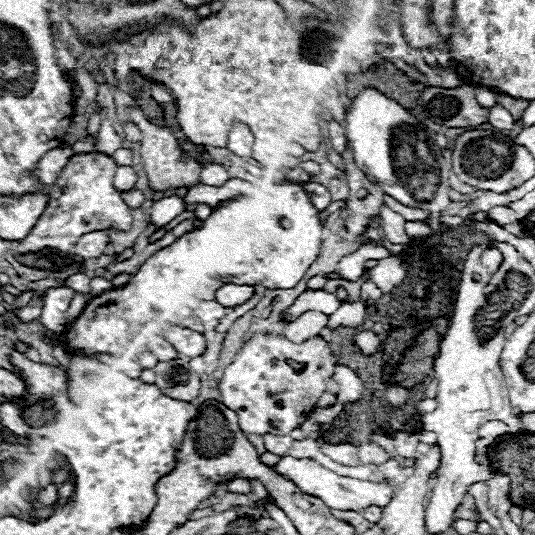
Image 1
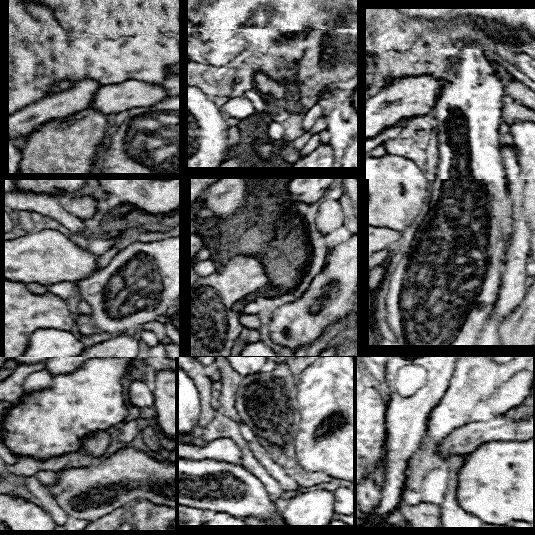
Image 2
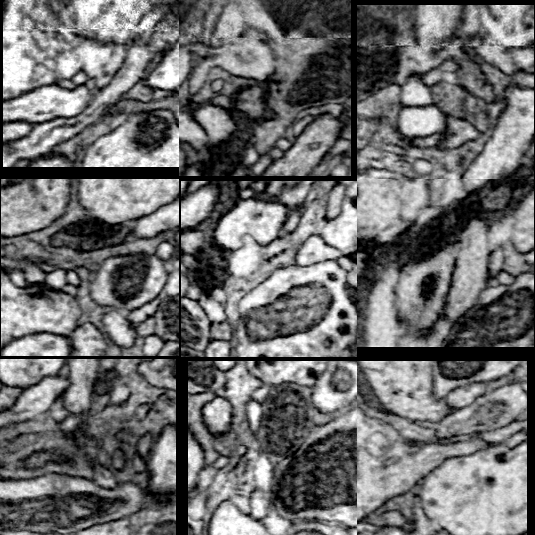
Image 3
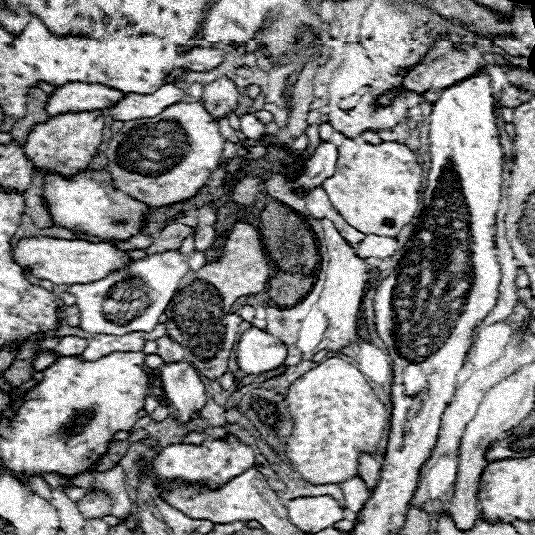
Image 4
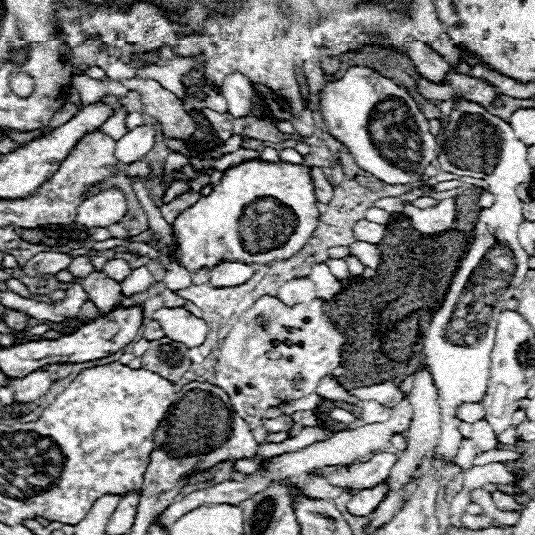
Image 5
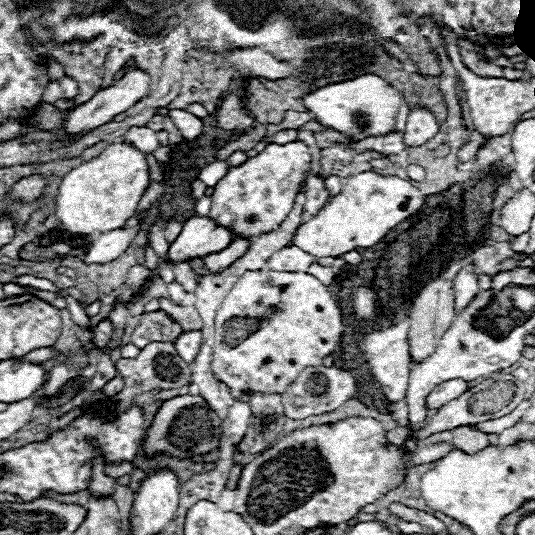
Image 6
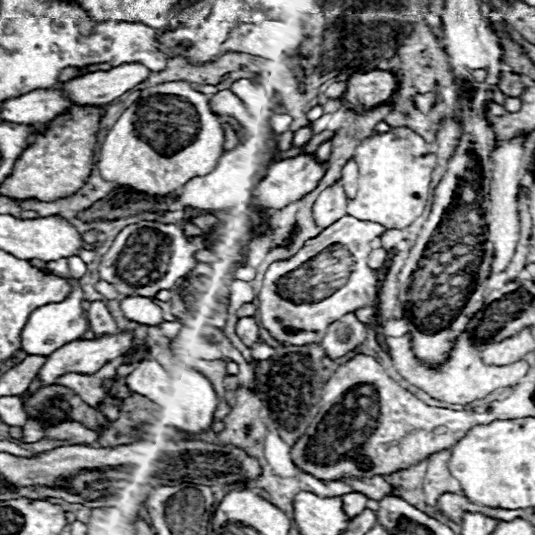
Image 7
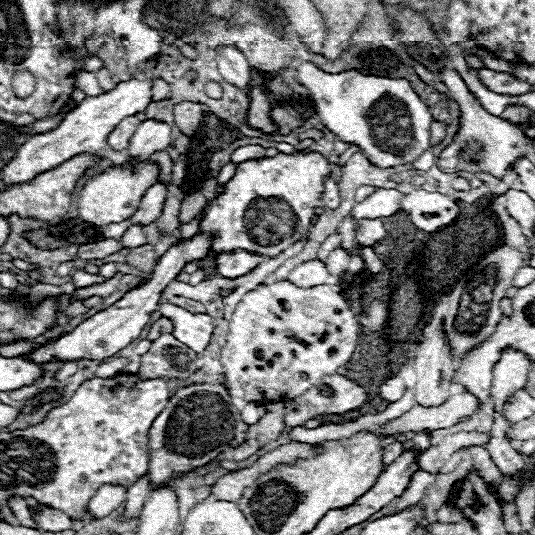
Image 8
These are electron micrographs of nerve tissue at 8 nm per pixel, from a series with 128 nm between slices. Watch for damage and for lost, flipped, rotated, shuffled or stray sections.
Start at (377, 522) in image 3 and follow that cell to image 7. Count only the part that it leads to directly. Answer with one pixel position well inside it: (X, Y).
(374, 487)

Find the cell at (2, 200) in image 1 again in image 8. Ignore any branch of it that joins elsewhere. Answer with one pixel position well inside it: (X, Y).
(86, 130)

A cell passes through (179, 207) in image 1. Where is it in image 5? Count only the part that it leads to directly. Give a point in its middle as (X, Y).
(176, 162)

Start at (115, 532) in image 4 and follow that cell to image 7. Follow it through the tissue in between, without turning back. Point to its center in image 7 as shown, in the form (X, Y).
(144, 532)

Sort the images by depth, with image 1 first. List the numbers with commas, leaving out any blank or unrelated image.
1, 5, 8, 6, 3, 7, 2, 4

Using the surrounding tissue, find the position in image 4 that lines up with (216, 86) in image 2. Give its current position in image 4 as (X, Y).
(207, 98)

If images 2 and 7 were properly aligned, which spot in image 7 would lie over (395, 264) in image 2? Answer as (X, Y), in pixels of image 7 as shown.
(400, 250)

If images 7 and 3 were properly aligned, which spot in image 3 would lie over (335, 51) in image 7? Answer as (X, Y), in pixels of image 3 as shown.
(310, 75)

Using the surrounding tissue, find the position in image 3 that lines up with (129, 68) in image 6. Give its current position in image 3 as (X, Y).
(161, 49)

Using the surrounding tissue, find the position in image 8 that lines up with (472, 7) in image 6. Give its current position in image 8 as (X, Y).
(503, 16)

